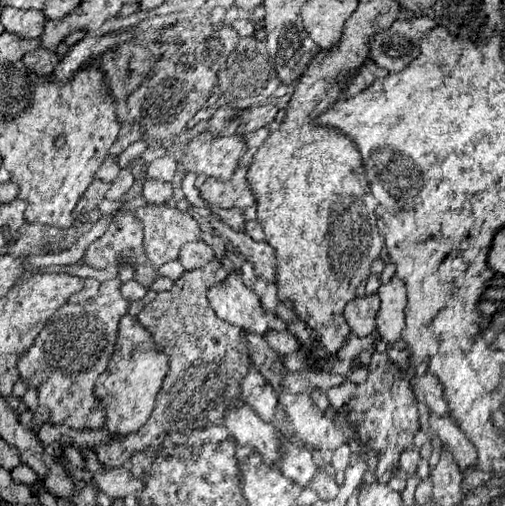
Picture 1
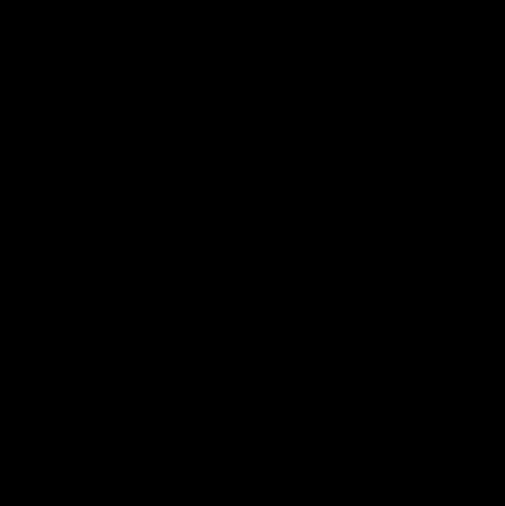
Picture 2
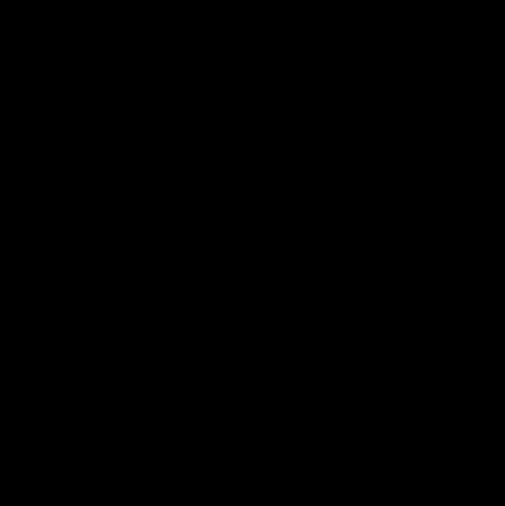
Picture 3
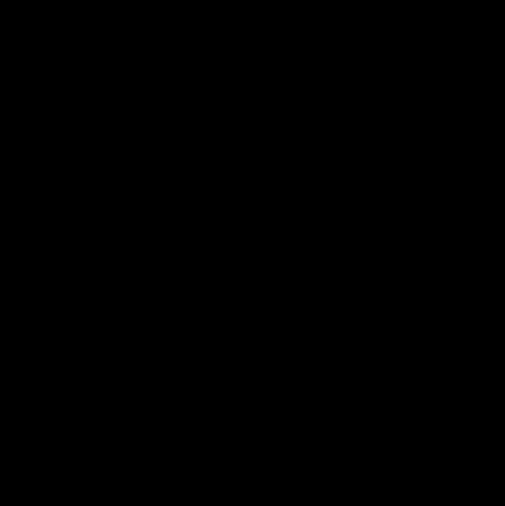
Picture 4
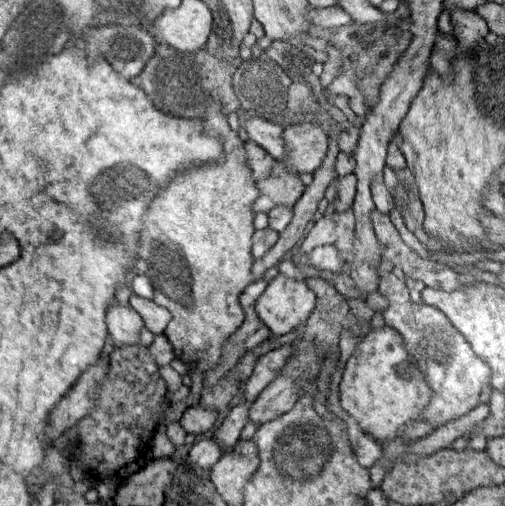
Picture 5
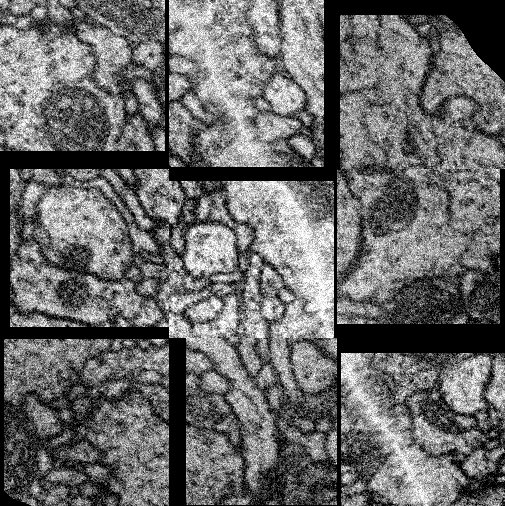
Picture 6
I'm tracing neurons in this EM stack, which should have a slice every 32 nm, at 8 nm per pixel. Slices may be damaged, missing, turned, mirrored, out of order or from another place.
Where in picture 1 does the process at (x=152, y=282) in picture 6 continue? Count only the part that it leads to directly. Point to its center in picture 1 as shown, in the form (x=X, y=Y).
(x=131, y=290)

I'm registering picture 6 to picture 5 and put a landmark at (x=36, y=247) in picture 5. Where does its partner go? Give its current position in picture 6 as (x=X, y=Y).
(x=414, y=122)

